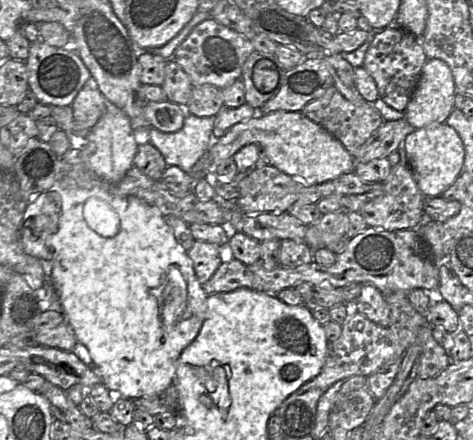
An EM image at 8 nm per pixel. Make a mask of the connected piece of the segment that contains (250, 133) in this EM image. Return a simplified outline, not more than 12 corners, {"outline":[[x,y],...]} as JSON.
{"outline":[[301,112],[257,113],[208,149],[248,144],[309,185],[354,172],[341,142]]}

